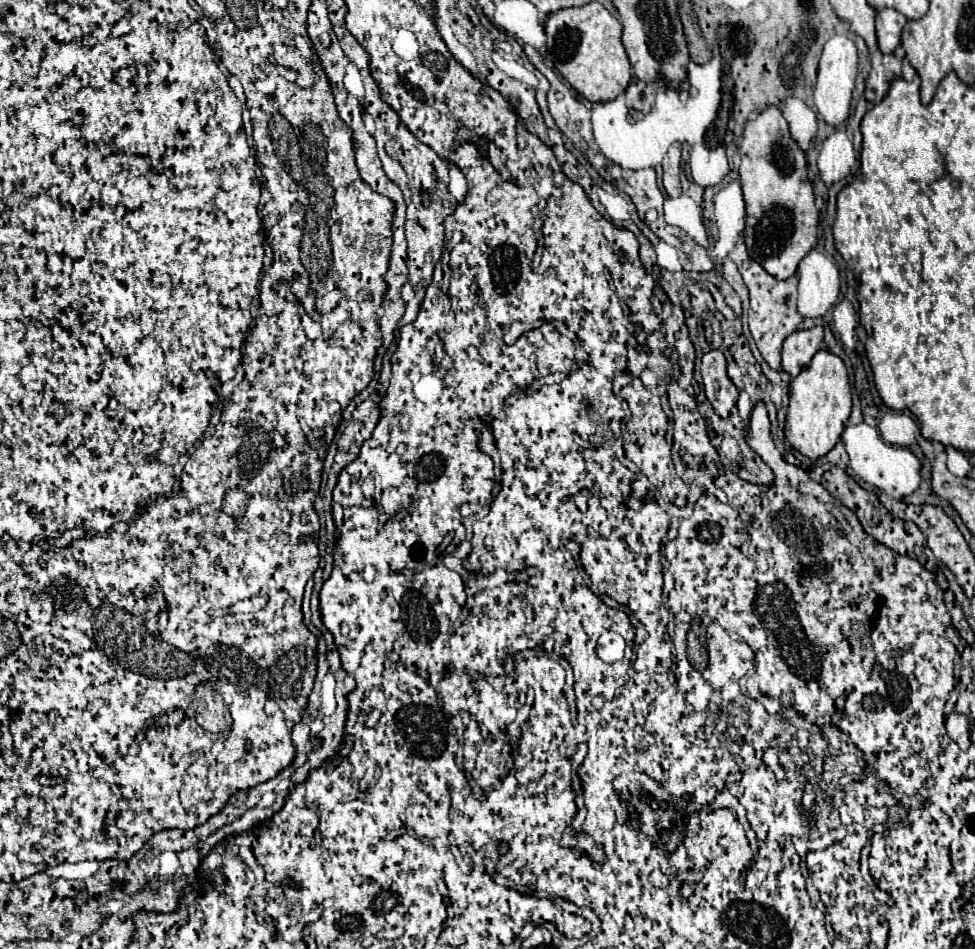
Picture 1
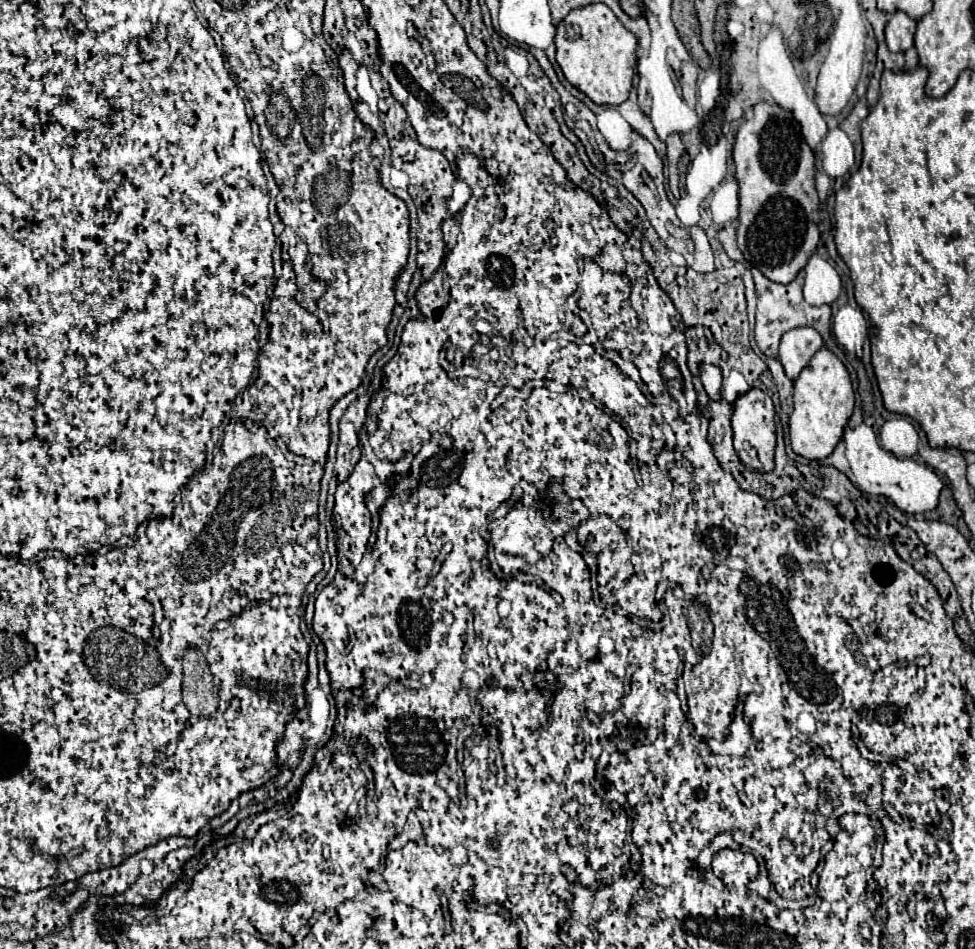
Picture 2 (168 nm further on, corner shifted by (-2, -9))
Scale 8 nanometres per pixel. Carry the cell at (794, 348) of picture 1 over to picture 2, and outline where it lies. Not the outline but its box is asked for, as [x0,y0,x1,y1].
[778,327,824,379]

